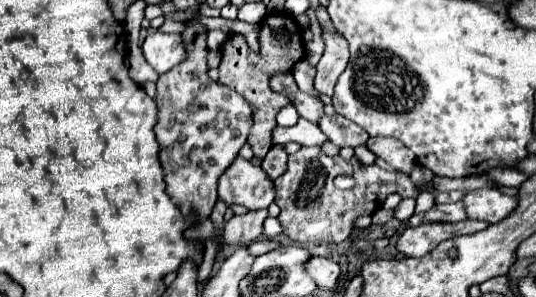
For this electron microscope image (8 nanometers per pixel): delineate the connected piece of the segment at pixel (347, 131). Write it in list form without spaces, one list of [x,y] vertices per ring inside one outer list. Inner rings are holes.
[[[334,113],[332,117],[322,115],[320,121],[318,121],[318,127],[338,147],[366,145],[366,131],[362,131],[362,127],[358,127],[356,123],[344,119],[338,113]]]

